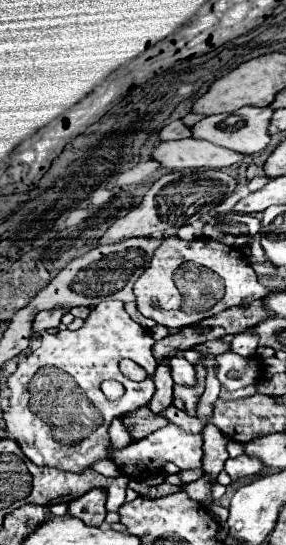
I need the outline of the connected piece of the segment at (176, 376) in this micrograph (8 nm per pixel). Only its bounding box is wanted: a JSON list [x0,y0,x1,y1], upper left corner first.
[160,355,196,385]

